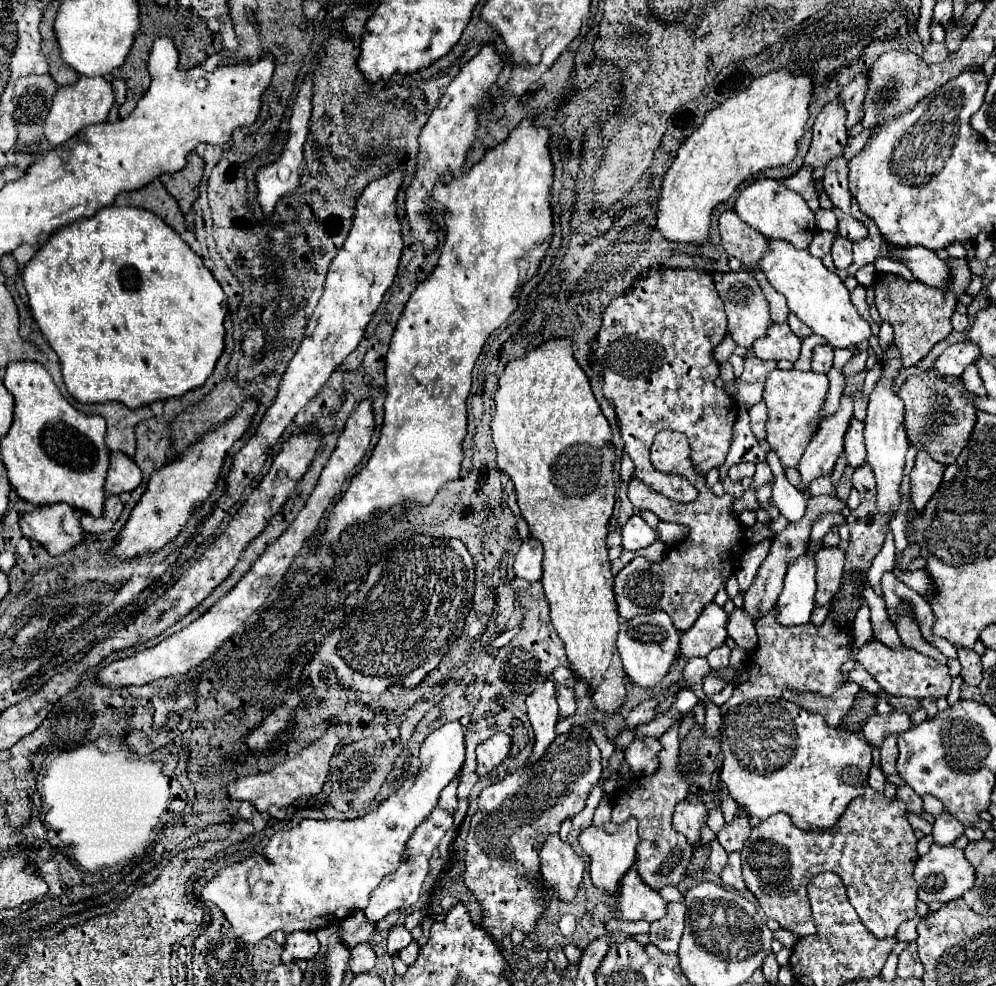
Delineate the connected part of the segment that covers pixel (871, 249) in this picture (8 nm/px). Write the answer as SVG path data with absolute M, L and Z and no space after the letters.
M852 200L851 202L850 213L868 228L868 236L866 236L864 240L860 240L860 242L854 242L854 262L848 267L849 276L854 276L858 268L862 268L862 266L866 266L866 264L874 264L874 260L878 260L880 256L892 258L892 260L898 260L898 262L904 264L904 260L896 258L896 256L888 250L888 246L886 246L886 242L882 240L878 228L874 222L860 210L858 204L856 204L856 200Z

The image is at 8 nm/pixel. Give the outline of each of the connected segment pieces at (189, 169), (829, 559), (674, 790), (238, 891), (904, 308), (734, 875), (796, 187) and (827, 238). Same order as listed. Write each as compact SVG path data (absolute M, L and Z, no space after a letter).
M192 152L188 156L188 164L180 172L160 176L164 188L178 200L180 210L184 214L190 212L194 200L200 194L198 186L200 186L200 180L202 180L202 172L204 172L204 160L196 152Z
M822 548L816 552L816 606L828 604L838 592L844 574L844 562L846 556L840 548Z
M680 720L674 722L674 726L660 736L662 750L660 750L660 768L656 774L638 778L630 782L622 792L618 788L614 800L612 800L612 818L610 822L622 824L628 818L638 820L638 860L636 860L636 872L648 884L652 890L660 890L664 886L678 886L690 866L694 846L688 844L688 840L680 832L672 832L672 812L674 806L686 798L686 794L692 788L692 782L686 774L678 768L678 726Z
M460 720L448 722L436 732L432 732L422 748L420 748L420 772L406 780L400 790L396 790L388 800L384 800L374 812L356 818L356 820L302 820L296 828L286 832L276 832L262 854L248 858L244 862L232 864L218 872L218 876L204 886L202 896L204 900L214 902L228 922L232 924L236 936L244 942L260 942L262 938L270 936L276 930L284 930L286 934L296 930L316 932L318 928L326 928L344 920L344 916L352 914L354 910L362 910L368 904L370 892L382 882L382 878L394 872L400 866L402 850L428 814L436 808L440 792L458 776L460 766L466 758L466 742L464 742L464 726Z
M952 258L948 262L952 270L952 284L950 288L928 288L922 282L906 282L904 278L886 274L882 282L876 284L876 308L880 312L880 318L888 322L894 328L894 342L902 350L902 364L904 368L916 366L940 340L944 340L952 332L950 316L954 314L956 296L964 294L966 286L970 284L970 270L966 264L966 258L956 260Z
M734 852L728 856L728 866L724 868L724 872L720 874L722 882L736 888L738 892L746 892L746 886L744 886L744 878L742 878L742 866L740 866L740 854Z
M800 168L794 176L782 180L782 184L792 190L792 192L798 192L810 206L812 212L816 212L820 206L818 206L818 196L816 196L816 188L814 188L814 182L812 182L812 174L806 170L806 168Z
M818 232L814 236L808 252L812 256L816 256L816 258L824 258L830 252L830 248L832 248L832 240L834 240L834 234L830 234L830 232Z

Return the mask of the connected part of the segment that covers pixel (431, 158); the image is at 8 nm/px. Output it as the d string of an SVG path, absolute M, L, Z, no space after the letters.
M486 44L462 70L460 74L450 82L450 86L444 90L438 106L432 110L426 126L422 128L418 142L420 142L420 154L418 154L418 166L416 176L406 190L406 218L410 224L410 230L416 240L424 244L426 254L430 254L438 240L436 240L436 226L432 220L434 212L434 200L432 190L436 188L438 180L448 172L448 168L462 168L466 160L466 152L476 140L478 130L478 104L488 96L490 86L496 82L498 74L502 72L502 58L494 50L494 46Z

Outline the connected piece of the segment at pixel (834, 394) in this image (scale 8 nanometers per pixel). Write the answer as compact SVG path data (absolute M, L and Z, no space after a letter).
M832 368L828 372L828 378L830 378L830 390L828 390L828 396L826 396L826 408L822 412L822 418L826 418L828 414L832 414L838 408L840 396L844 394L844 382L846 382L846 378L842 376L842 372L838 368Z

